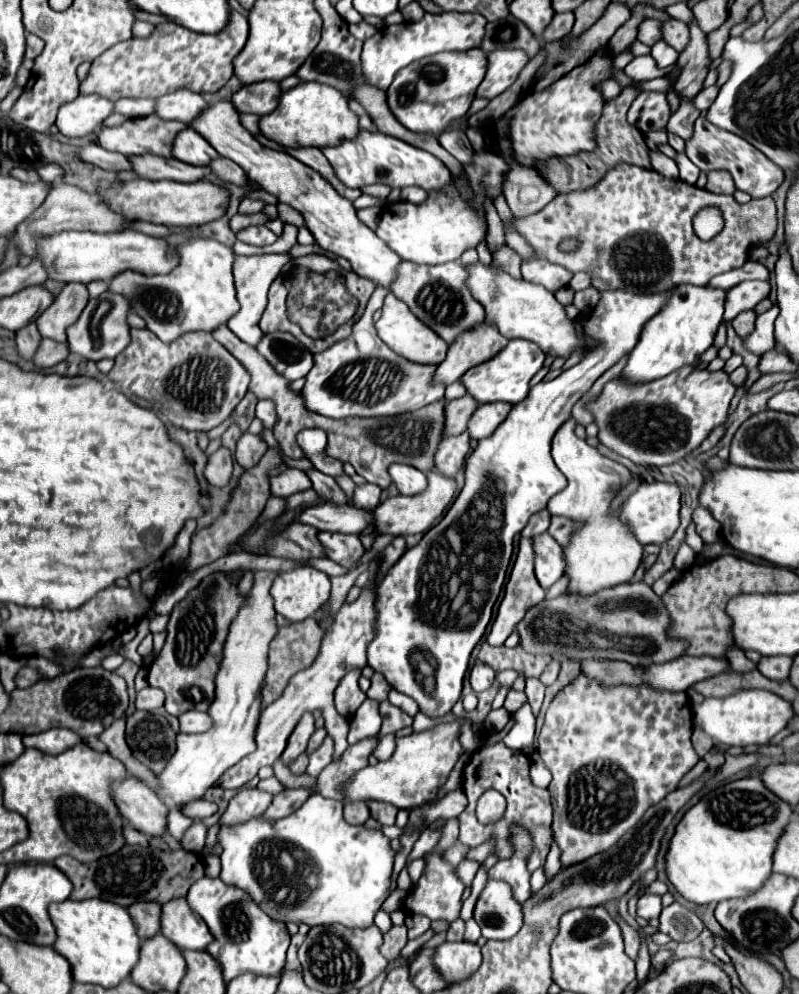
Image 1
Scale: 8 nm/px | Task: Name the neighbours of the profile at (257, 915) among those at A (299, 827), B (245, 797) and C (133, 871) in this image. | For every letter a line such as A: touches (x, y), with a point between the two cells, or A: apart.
A: touches (252, 898)
B: apart
C: touches (193, 883)

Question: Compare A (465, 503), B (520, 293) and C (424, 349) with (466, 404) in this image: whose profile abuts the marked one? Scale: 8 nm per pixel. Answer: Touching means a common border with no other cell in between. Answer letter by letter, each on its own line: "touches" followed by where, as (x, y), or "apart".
A: apart
B: apart
C: apart

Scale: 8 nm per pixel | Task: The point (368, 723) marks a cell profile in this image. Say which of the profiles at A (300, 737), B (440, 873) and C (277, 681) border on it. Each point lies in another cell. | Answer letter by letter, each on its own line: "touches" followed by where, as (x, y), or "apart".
A: apart
B: apart
C: apart

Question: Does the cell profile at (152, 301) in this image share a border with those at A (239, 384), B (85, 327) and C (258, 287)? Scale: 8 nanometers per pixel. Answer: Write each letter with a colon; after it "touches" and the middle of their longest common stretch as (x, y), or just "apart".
A: touches (176, 337)
B: touches (123, 297)
C: touches (235, 290)

